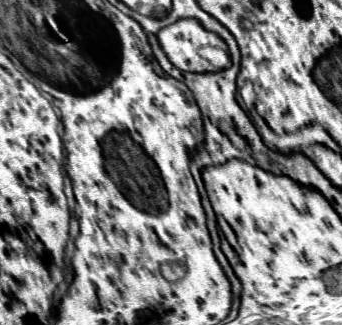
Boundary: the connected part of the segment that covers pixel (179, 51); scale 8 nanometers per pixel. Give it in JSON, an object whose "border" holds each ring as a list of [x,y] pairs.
{"border":[[[179,19],[167,25],[157,33],[157,39],[169,61],[177,69],[189,73],[209,71],[211,63],[197,53],[201,45],[213,45],[227,51],[225,41],[217,33],[207,31],[197,19]]]}

